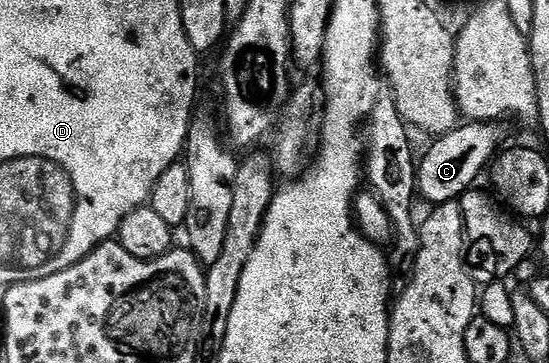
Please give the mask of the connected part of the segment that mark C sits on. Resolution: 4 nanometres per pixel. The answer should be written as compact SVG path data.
M462 122L462 123L459 123L457 128L452 129L451 132L445 132L443 136L437 137L437 139L433 141L434 145L432 145L431 148L428 149L427 152L423 154L423 156L421 153L420 159L417 161L417 164L416 164L417 195L421 197L421 199L423 196L423 198L426 199L428 202L427 205L437 206L440 204L455 203L455 201L457 201L459 197L461 197L466 191L473 189L475 185L479 183L477 182L478 175L480 175L481 172L483 175L483 173L487 171L488 165L491 163L491 161L493 161L494 157L497 156L500 151L500 145L498 145L498 143L500 143L502 140L502 132L498 128L501 128L501 127L499 127L499 125L494 122Z

